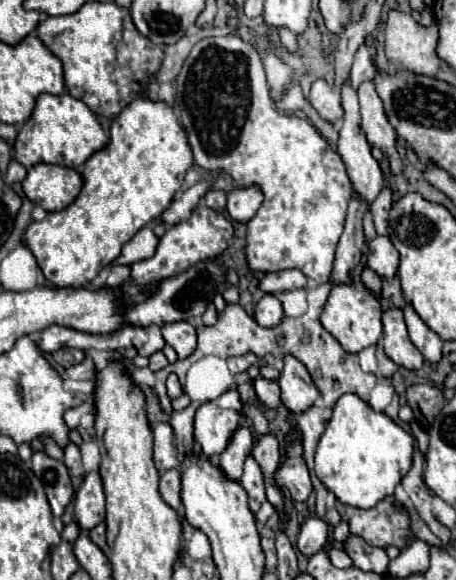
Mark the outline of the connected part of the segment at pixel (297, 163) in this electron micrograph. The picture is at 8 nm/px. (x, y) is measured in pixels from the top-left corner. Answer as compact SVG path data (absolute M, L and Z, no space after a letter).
M236 35L208 37L208 39L198 41L192 47L190 55L186 57L186 61L184 61L184 65L182 65L182 69L176 77L176 105L178 105L176 113L180 117L180 123L188 133L188 145L194 153L194 163L198 163L206 171L226 171L226 173L230 173L232 181L238 187L258 185L260 191L264 193L264 201L262 201L256 217L252 221L248 221L248 233L246 233L246 263L248 263L248 267L252 271L262 271L262 273L284 271L284 269L300 269L306 277L310 277L318 283L328 283L330 271L332 271L332 261L334 261L334 251L336 251L338 239L340 239L342 229L344 229L346 207L348 207L348 201L352 197L352 181L348 181L348 173L346 173L346 165L344 165L342 157L330 147L330 143L316 131L316 127L310 121L280 113L274 107L274 103L270 99L270 87L268 87L268 81L266 81L266 75L264 75L264 69L262 69L262 59L260 59L260 53L256 51L256 47L248 41L244 41L242 37L236 37Z

